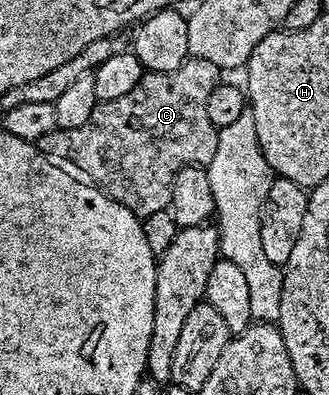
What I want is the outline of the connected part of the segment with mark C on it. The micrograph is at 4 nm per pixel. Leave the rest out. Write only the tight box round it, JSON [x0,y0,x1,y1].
[36,57,220,219]

